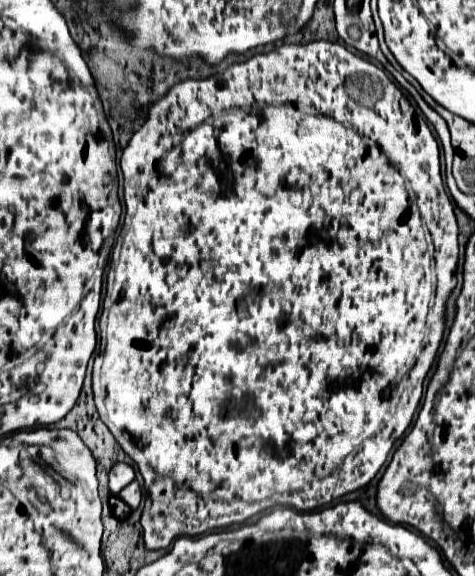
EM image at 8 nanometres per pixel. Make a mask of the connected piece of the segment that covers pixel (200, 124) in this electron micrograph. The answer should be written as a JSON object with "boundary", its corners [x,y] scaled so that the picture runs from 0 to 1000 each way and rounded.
{"boundary":[[[657,71],[640,78],[594,78],[564,92],[543,92],[531,102],[514,109],[484,113],[472,127],[455,127],[438,137],[417,141],[383,141],[371,151],[362,151],[362,161],[345,168],[341,175],[320,182],[320,193],[312,200],[312,214],[278,234],[269,255],[257,266],[253,290],[261,300],[261,342],[265,342],[265,321],[274,321],[274,342],[286,342],[286,370],[274,387],[274,401],[261,411],[253,453],[244,460],[244,488],[240,502],[232,505],[232,547],[227,547],[227,575],[223,592],[208,606],[194,641],[196,691],[202,696],[202,710],[211,717],[211,727],[232,745],[248,773],[261,780],[261,786],[274,790],[274,797],[291,807],[291,818],[303,828],[303,887],[299,887],[299,918],[303,918],[303,950],[312,957],[354,953],[358,943],[375,932],[417,932],[425,925],[472,918],[484,911],[505,911],[539,894],[547,894],[560,884],[598,877],[619,880],[627,887],[661,887],[674,880],[686,880],[703,866],[771,845],[787,825],[800,818],[800,811],[813,804],[817,786],[825,773],[851,755],[859,738],[867,734],[872,714],[886,700],[891,665],[909,637],[909,627],[918,620],[931,575],[935,575],[935,530],[947,512],[947,505],[960,498],[960,457],[964,457],[964,387],[956,373],[956,354],[941,335],[928,304],[926,255],[897,207],[876,196],[876,189],[863,182],[863,175],[851,168],[851,161],[817,137],[817,130],[796,120],[783,106],[745,95],[716,75],[695,71]]]}

